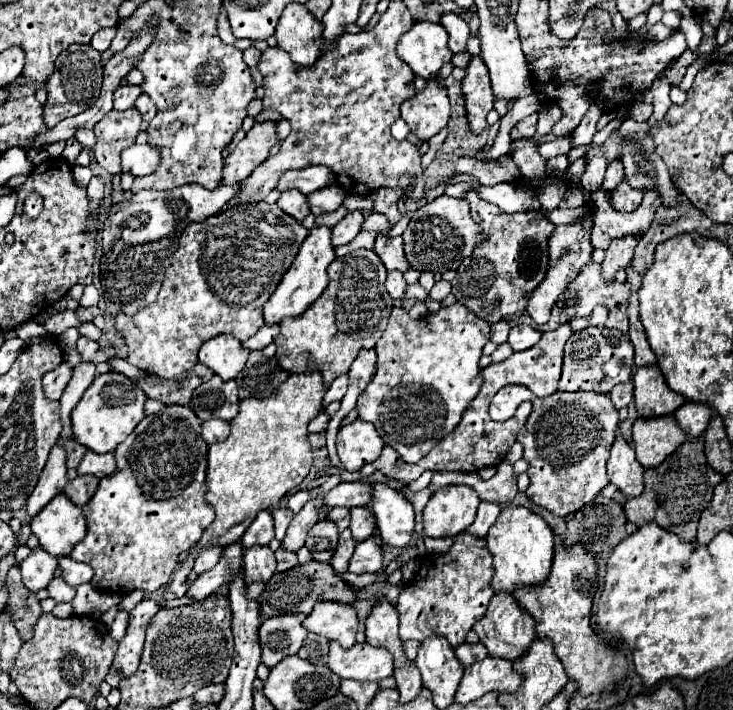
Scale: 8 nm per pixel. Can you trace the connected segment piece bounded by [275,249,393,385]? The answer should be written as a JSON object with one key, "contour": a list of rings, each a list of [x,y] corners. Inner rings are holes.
{"contour":[[[357,249],[345,257],[337,257],[329,265],[329,287],[321,297],[301,315],[287,317],[279,323],[277,361],[289,373],[305,373],[319,369],[325,385],[347,373],[357,353],[365,347],[375,347],[377,339],[387,327],[393,299],[385,289],[387,269],[371,249]]]}

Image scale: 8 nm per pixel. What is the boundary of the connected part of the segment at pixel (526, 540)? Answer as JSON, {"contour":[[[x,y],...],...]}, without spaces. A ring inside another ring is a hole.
{"contour":[[[505,507],[487,535],[487,549],[493,555],[493,581],[495,591],[513,591],[517,585],[543,583],[551,569],[553,559],[553,531],[551,527],[527,507]]]}

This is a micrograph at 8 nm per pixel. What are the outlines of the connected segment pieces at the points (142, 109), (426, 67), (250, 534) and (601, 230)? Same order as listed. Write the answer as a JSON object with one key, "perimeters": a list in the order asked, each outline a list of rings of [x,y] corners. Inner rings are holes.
{"perimeters":[[[[143,93],[139,99],[137,99],[137,105],[135,105],[135,109],[141,113],[143,121],[151,121],[151,119],[155,117],[155,113],[157,113],[157,107],[153,105],[151,97],[149,97],[149,95],[145,95],[145,93]]],[[[415,23],[397,45],[397,57],[423,79],[435,79],[439,69],[451,61],[453,53],[447,47],[445,27],[439,23]]],[[[261,511],[255,521],[249,525],[249,529],[245,531],[245,535],[241,537],[241,543],[245,549],[253,547],[253,545],[269,545],[269,541],[275,537],[273,531],[273,517],[269,511]]],[[[655,187],[645,191],[643,203],[633,213],[617,213],[607,199],[607,191],[603,191],[603,189],[591,193],[591,197],[595,203],[595,221],[593,221],[593,229],[591,229],[591,245],[597,249],[607,249],[609,243],[617,237],[645,231],[653,221],[655,209],[663,203],[659,189],[655,189]]]]}

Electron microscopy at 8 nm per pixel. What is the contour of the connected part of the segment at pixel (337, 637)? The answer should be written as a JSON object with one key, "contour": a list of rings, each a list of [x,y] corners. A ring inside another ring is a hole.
{"contour":[[[321,601],[315,603],[313,611],[305,617],[303,627],[327,637],[329,641],[339,641],[343,649],[349,649],[355,645],[357,613],[353,605],[339,601]]]}

